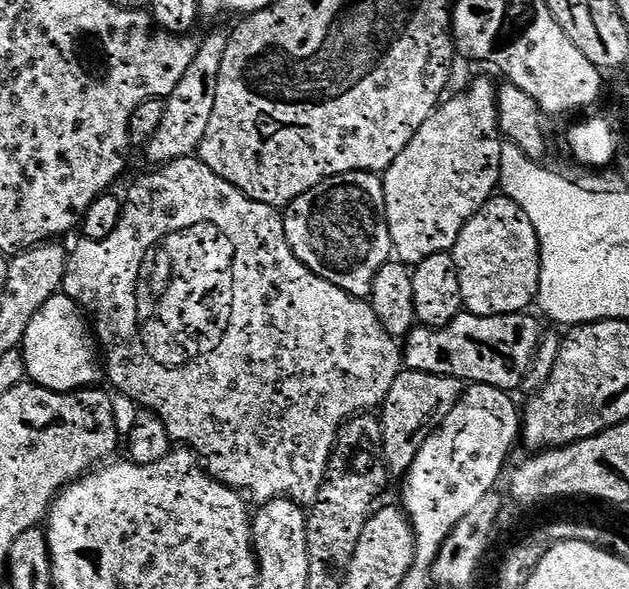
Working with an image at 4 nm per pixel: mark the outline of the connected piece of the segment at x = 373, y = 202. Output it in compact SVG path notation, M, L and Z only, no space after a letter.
M346 173L330 177L317 187L305 191L291 205L286 206L283 213L285 239L289 239L289 247L293 247L293 255L309 271L313 271L321 279L329 279L341 291L351 297L367 299L371 296L371 285L381 267L393 257L389 223L385 215L385 191L383 179L378 173Z

